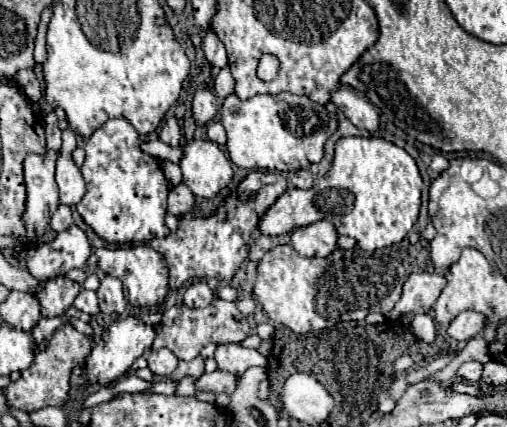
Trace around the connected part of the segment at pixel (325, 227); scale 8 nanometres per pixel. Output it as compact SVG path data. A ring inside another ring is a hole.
M326 219L298 227L290 233L290 243L302 257L328 257L338 247L338 233Z

